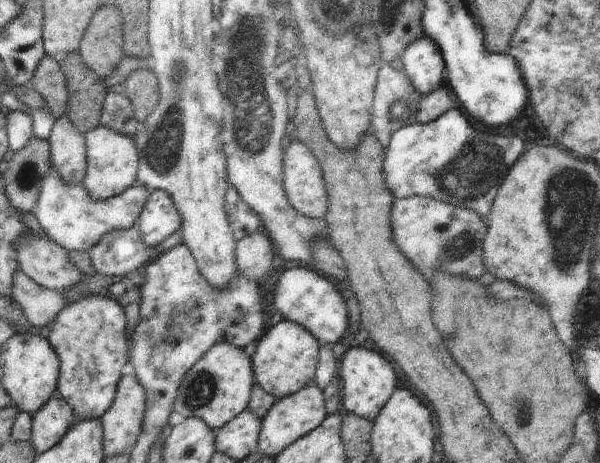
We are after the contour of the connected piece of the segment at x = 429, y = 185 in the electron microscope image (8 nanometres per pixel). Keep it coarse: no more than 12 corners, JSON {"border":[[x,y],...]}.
{"border":[[451,107],[391,135],[383,180],[487,216],[540,141],[482,135]]}

